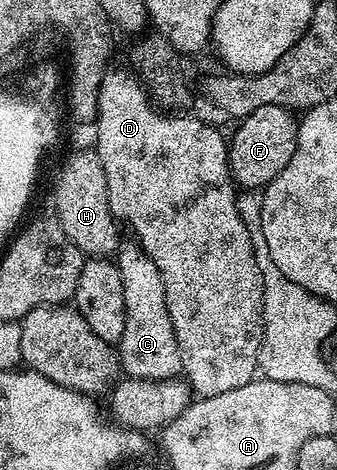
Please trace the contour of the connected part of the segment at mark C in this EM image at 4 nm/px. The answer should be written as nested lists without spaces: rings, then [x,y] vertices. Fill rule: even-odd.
[[[134,241],[120,242],[117,262],[125,309],[125,333],[117,345],[122,370],[133,379],[176,378],[183,370],[183,362],[165,301],[165,281],[161,281],[161,272]]]

